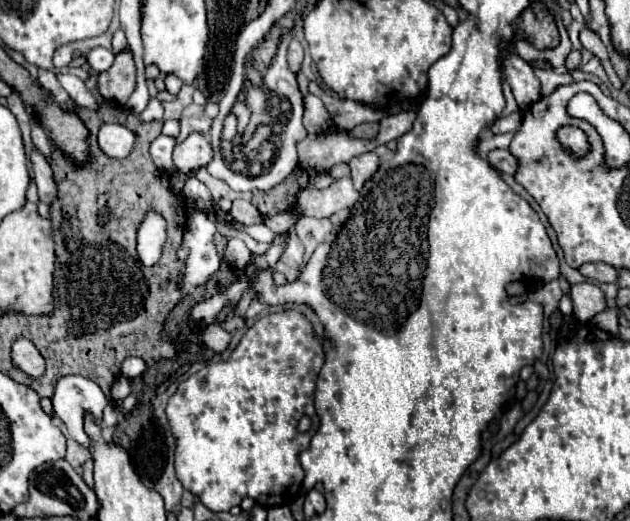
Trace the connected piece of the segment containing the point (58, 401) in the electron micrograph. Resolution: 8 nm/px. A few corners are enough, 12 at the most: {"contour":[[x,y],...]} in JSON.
{"contour":[[61,377],[53,413],[69,435],[91,449],[85,415],[103,421],[109,405],[87,377]]}

